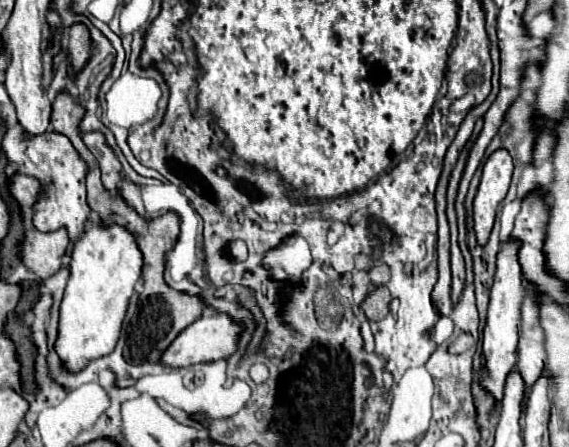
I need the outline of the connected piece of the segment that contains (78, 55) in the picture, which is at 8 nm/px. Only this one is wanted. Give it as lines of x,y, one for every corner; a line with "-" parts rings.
73,25
69,31
69,45
65,47
71,55
71,63
75,69
81,69
87,59
89,59
89,51
91,51
91,41
89,41
89,31
85,25

